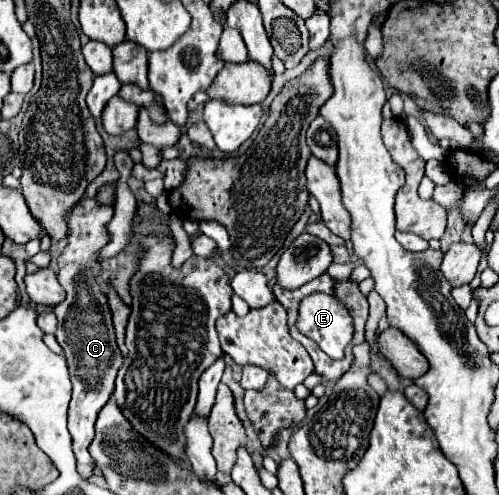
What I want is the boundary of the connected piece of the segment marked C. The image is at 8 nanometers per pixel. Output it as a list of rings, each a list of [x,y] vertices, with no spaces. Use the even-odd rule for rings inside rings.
[[[84,197],[74,207],[66,211],[66,225],[68,225],[68,245],[58,257],[58,281],[66,289],[66,299],[54,307],[54,315],[58,319],[56,341],[64,349],[64,357],[68,361],[74,395],[70,401],[68,411],[68,431],[72,435],[74,455],[78,473],[84,479],[92,477],[96,467],[94,459],[88,453],[88,447],[94,439],[94,423],[100,409],[108,403],[114,391],[114,379],[118,369],[122,367],[122,355],[116,345],[116,335],[112,327],[112,313],[108,307],[106,291],[96,283],[102,267],[100,267],[100,251],[104,245],[110,243],[108,223],[114,217],[114,207],[98,203],[96,197]]]

